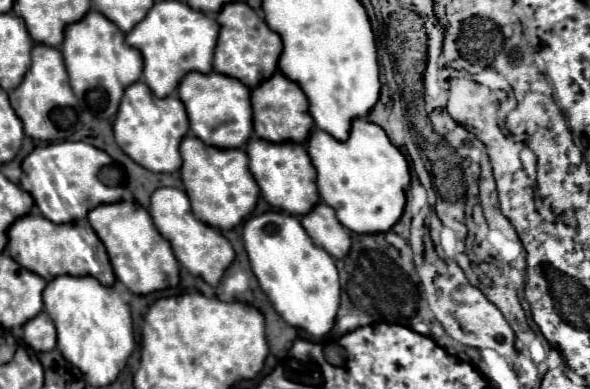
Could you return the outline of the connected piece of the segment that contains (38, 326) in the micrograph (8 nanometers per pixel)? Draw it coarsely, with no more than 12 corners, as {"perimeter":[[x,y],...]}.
{"perimeter":[[45,311],[23,325],[33,351],[55,347],[55,325]]}

